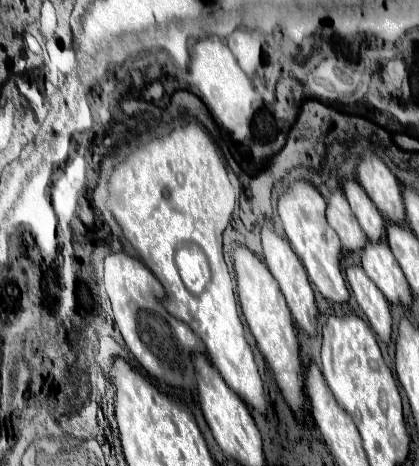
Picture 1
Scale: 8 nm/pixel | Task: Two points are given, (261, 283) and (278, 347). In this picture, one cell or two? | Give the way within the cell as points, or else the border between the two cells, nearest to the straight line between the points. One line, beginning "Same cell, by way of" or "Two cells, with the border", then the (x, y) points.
Same cell, by way of (263, 315)

